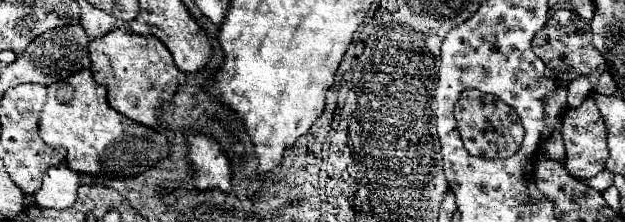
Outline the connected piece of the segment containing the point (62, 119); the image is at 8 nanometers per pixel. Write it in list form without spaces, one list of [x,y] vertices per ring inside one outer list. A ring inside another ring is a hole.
[[[90,69],[48,87],[48,99],[40,117],[40,137],[54,149],[64,147],[68,153],[66,163],[76,173],[114,181],[114,189],[122,197],[126,197],[126,191],[134,191],[134,179],[150,175],[160,159],[170,155],[170,143],[164,133],[140,125],[108,105],[106,87],[94,81]]]

